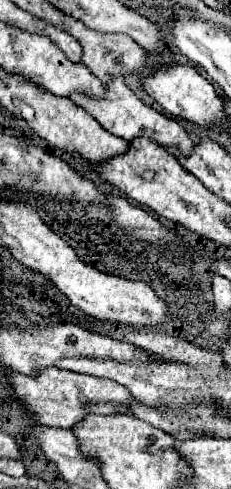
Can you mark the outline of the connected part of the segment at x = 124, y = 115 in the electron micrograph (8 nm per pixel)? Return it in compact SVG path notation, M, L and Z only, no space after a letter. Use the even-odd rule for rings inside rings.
M115 78L109 86L107 86L107 94L99 100L93 100L93 98L83 98L81 94L71 94L71 100L79 106L83 106L105 130L109 130L111 134L119 136L119 138L127 138L127 140L133 140L133 138L151 138L155 142L159 142L159 146L163 148L177 148L183 156L191 154L191 150L195 148L195 142L193 138L189 136L189 132L179 124L175 122L173 118L169 116L163 116L161 112L157 112L155 108L147 106L145 102L141 102L129 86L125 86L123 78Z

